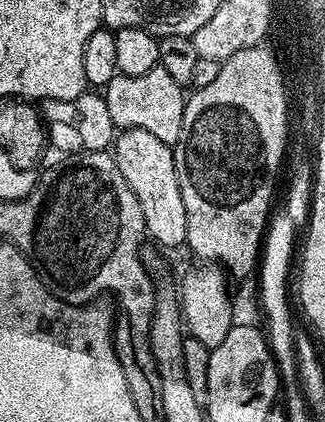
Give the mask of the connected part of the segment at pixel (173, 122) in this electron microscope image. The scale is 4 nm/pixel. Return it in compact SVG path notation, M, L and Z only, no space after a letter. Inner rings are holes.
M159 65L148 69L148 73L140 73L140 77L118 74L104 89L104 98L115 128L146 129L153 136L160 137L160 141L173 145L178 142L184 121L187 96L182 95L182 91L183 84L172 81L168 69Z

